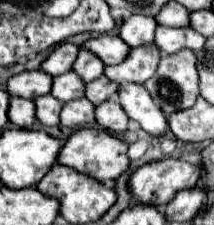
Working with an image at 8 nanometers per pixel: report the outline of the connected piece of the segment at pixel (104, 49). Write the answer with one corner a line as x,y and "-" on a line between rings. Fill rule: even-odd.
99,35
99,37
87,39
81,47
97,55
105,65
117,65
129,53
129,47
117,35

